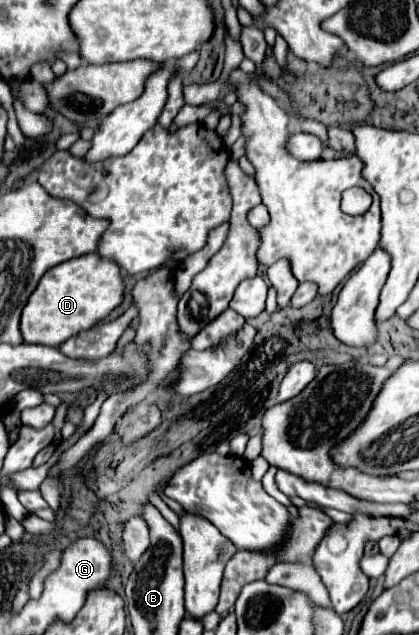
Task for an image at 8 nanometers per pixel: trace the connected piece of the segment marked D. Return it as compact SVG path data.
M96 252L66 260L50 268L42 276L38 288L28 298L28 304L24 306L20 320L24 342L60 346L70 336L82 330L90 330L114 308L118 308L122 300L124 300L124 280L114 262L98 258Z

